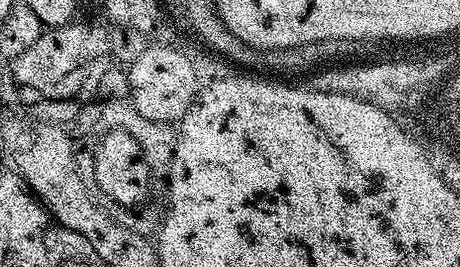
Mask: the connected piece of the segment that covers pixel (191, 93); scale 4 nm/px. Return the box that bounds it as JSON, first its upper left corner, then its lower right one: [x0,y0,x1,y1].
[127,44,196,124]

